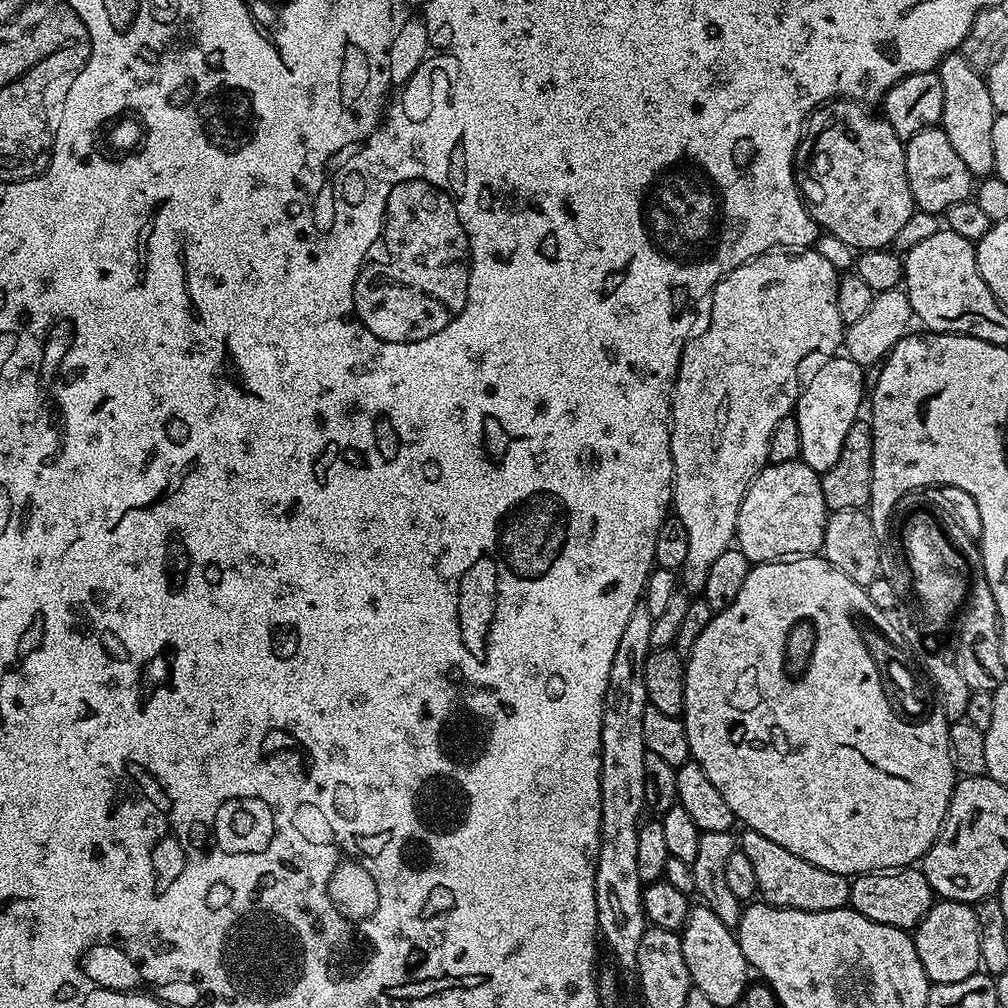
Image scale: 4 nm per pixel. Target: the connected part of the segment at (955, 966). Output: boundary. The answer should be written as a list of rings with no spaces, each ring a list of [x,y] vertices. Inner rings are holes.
[[[940,900],[933,903],[914,929],[914,939],[918,950],[918,959],[922,961],[922,970],[926,970],[932,984],[942,982],[962,982],[962,978],[970,978],[981,971],[980,951],[978,950],[978,918],[976,909],[971,904],[963,904],[957,900]]]

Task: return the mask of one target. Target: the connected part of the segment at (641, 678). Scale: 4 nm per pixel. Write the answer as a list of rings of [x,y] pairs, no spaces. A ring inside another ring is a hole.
[[[643,603],[636,604],[634,606],[634,614],[630,614],[630,618],[626,621],[626,630],[622,630],[622,638],[618,641],[618,650],[614,650],[614,662],[610,665],[610,678],[606,678],[606,698],[602,702],[602,738],[600,739],[600,845],[598,846],[598,858],[596,859],[596,881],[594,882],[594,898],[596,899],[596,926],[598,929],[598,936],[599,939],[602,941],[603,947],[604,944],[606,947],[612,951],[612,956],[616,959],[616,964],[620,968],[628,968],[628,970],[635,969],[636,966],[636,955],[638,954],[638,942],[642,942],[642,934],[644,933],[644,929],[646,927],[646,917],[644,914],[644,898],[642,895],[642,881],[638,878],[638,834],[640,833],[640,823],[642,820],[642,815],[640,816],[640,812],[643,813],[645,811],[644,807],[644,795],[646,794],[646,786],[644,783],[646,782],[646,773],[644,768],[644,753],[646,751],[644,747],[644,739],[642,738],[642,714],[646,714],[646,710],[650,707],[648,703],[648,695],[646,694],[646,658],[648,657],[648,653],[652,651],[653,646],[650,642],[650,630],[652,629],[652,615],[650,614],[650,610],[644,607]]]

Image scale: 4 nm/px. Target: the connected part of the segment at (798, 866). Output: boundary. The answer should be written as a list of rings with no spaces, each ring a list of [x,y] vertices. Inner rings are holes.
[[[747,830],[741,833],[738,848],[746,854],[750,867],[758,877],[758,896],[763,903],[773,904],[775,908],[807,912],[838,910],[848,904],[852,889],[849,877],[822,870],[822,866],[814,866],[814,862],[806,862],[806,858],[798,858],[798,854],[790,854],[790,850],[778,846],[778,842],[770,842],[770,838],[762,838],[762,834]]]

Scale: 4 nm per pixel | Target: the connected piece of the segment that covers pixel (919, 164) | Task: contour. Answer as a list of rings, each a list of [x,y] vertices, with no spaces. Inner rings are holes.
[[[937,126],[914,134],[904,145],[906,158],[906,178],[910,182],[912,203],[924,212],[943,214],[954,202],[969,199],[974,192],[974,177],[966,170],[966,162],[958,158],[950,138],[946,138],[944,129]]]

